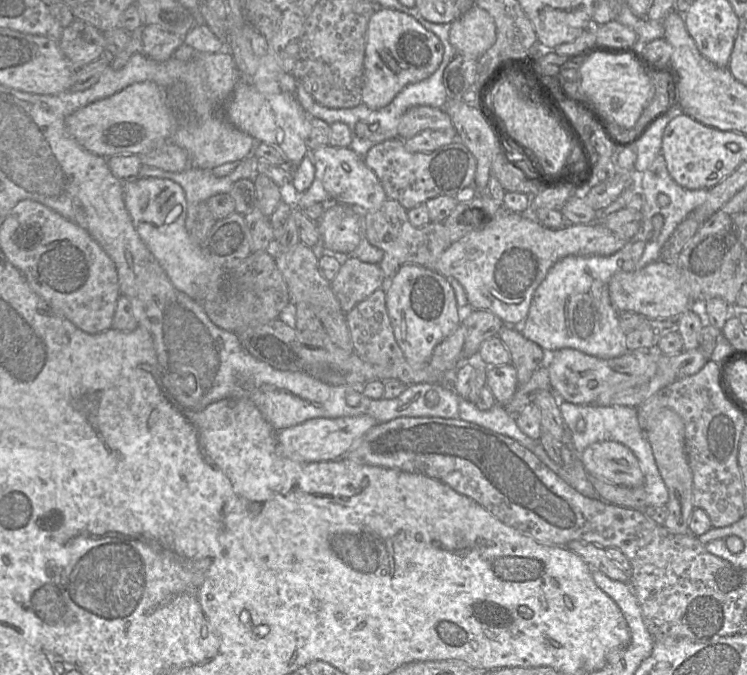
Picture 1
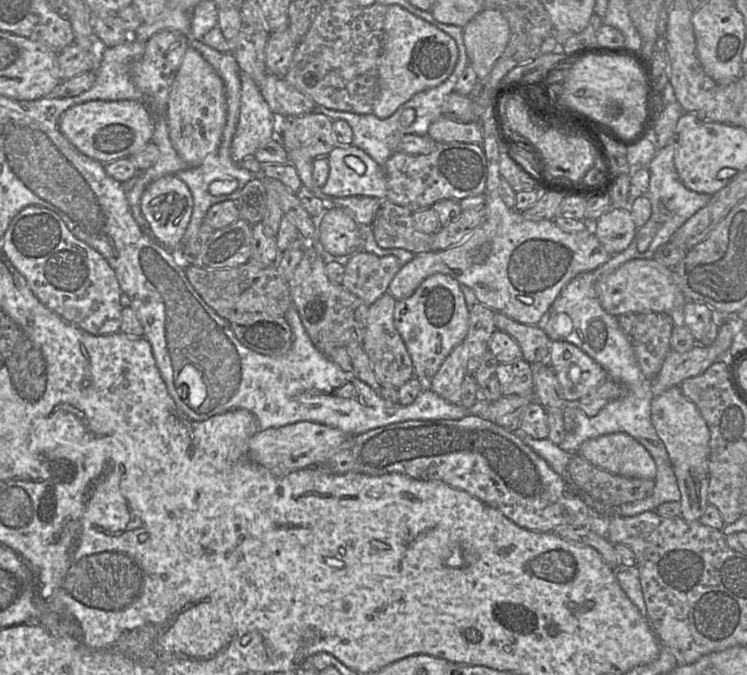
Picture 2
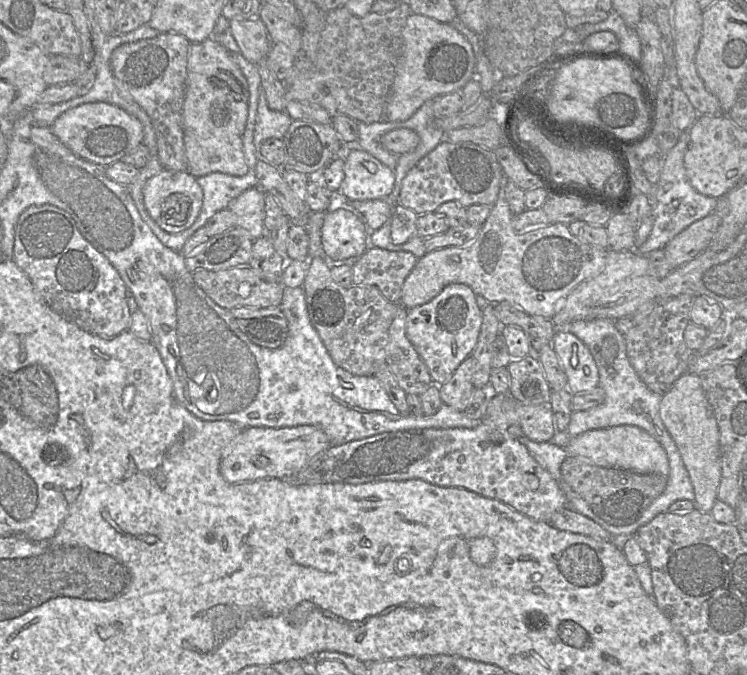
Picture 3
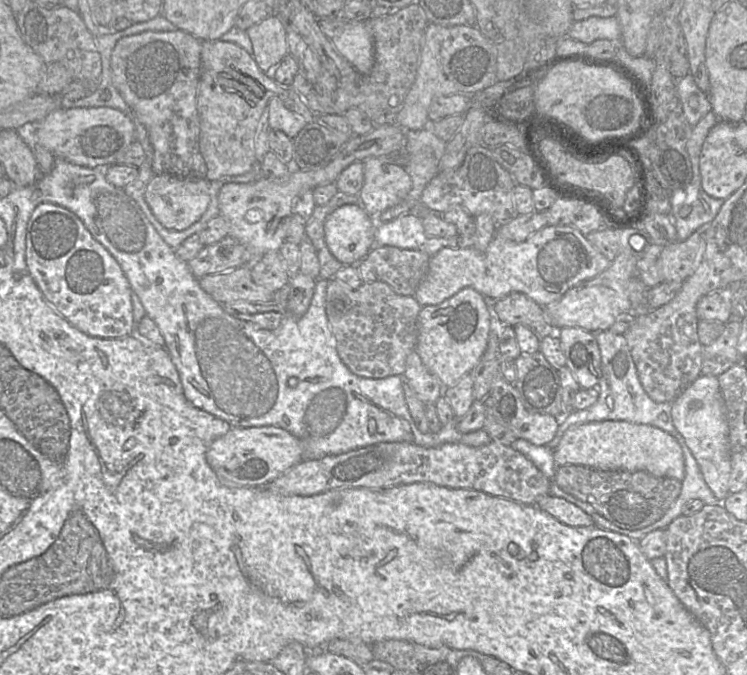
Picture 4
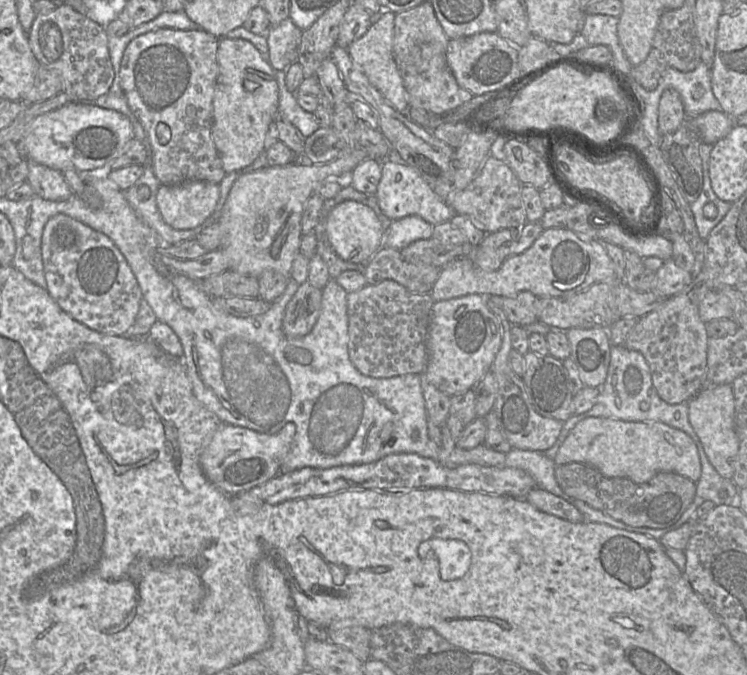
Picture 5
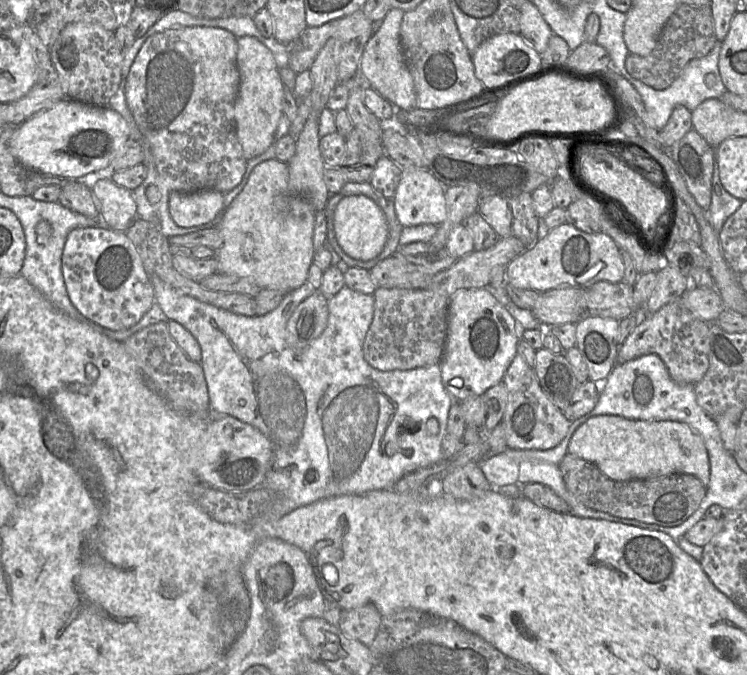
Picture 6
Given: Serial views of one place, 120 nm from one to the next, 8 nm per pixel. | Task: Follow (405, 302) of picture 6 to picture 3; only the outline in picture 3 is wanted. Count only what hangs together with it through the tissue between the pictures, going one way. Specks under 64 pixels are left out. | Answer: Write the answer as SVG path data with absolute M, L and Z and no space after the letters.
M310 257L302 285L308 314L333 362L356 376L373 376L374 365L383 364L389 343L389 327L402 307L384 298L374 286L343 288L331 277L331 267L324 257Z

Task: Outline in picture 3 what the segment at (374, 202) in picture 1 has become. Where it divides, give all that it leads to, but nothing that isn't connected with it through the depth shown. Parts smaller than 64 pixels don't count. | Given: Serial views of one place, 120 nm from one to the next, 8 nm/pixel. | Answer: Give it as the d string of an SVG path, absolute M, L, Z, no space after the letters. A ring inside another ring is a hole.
M356 146L350 149L344 156L344 179L338 189L344 197L349 200L374 200L387 199L392 196L395 186L394 170L382 164L374 156ZM371 161L376 167L374 172L370 172L364 162Z

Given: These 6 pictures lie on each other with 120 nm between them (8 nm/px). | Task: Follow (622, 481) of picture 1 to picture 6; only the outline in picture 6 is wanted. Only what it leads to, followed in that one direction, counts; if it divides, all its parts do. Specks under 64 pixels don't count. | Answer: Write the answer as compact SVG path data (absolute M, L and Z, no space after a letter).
M617 415L593 416L576 429L567 450L567 453L594 464L614 481L645 480L671 473L692 475L705 487L710 481L709 456L703 439L682 422L630 420Z

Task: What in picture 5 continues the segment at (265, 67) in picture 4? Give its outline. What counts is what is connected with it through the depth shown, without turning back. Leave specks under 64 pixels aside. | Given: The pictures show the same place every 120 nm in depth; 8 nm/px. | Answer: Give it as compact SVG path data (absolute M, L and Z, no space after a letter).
M287 18L276 26L271 26L266 33L268 43L268 62L275 71L286 70L297 60L297 50L302 31Z

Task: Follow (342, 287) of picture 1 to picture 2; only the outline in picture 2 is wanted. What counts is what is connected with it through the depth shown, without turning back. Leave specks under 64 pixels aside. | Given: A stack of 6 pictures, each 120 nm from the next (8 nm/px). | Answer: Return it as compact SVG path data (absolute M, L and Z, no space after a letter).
M360 251L345 262L341 286L370 306L388 292L402 264L395 256L378 257Z

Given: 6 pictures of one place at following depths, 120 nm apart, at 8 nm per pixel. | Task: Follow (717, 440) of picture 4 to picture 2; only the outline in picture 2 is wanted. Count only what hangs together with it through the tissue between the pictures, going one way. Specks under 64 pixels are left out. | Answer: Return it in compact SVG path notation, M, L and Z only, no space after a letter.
M679 386L655 396L651 403L651 423L663 442L681 493L681 518L697 521L707 505L709 486L708 458L710 432L697 406L681 392Z

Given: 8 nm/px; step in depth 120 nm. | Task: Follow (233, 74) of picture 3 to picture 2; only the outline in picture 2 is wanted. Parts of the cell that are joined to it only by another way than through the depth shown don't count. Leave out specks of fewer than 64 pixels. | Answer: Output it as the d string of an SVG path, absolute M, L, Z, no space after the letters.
M189 46L170 88L166 118L172 145L188 168L200 166L205 158L215 153L222 139L227 121L227 100L223 80L200 52Z

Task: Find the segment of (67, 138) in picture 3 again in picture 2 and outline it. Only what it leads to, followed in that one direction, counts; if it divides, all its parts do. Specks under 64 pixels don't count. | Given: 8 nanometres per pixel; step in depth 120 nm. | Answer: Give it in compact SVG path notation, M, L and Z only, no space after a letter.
M92 100L66 110L59 119L62 134L83 154L103 164L131 157L152 140L153 115L137 100Z

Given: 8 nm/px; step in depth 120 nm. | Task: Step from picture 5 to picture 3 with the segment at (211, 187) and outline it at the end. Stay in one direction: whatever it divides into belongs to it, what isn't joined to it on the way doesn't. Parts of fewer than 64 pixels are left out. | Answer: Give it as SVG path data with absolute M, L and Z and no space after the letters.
M163 169L151 177L143 187L144 206L164 231L178 234L190 228L196 221L203 204L203 190L197 178L187 171L173 171Z

